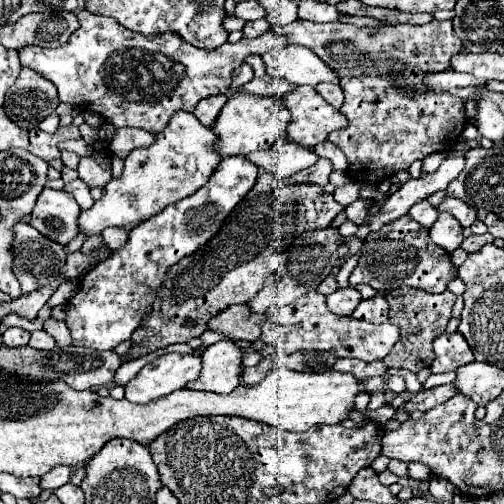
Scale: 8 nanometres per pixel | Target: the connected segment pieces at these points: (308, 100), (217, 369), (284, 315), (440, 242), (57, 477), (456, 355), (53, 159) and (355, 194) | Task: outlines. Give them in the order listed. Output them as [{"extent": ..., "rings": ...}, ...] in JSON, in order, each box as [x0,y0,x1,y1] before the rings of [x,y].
[{"extent":[283,86,347,148],"rings":[[[297,86],[295,92],[283,96],[283,102],[293,116],[287,126],[289,140],[305,148],[313,148],[331,132],[347,126],[347,118],[331,108],[315,88]]]},{"extent":[187,340,241,394],"rings":[[[233,340],[211,344],[203,352],[203,370],[187,388],[229,394],[239,386],[241,378],[241,348]]]},{"extent":[261,290,399,362],"rings":[[[313,290],[301,296],[295,304],[267,310],[267,322],[261,328],[261,340],[263,344],[281,348],[287,354],[299,350],[315,350],[331,352],[337,358],[359,358],[363,362],[375,362],[383,360],[399,342],[399,328],[389,322],[371,324],[355,320],[353,316],[337,316],[327,308],[327,298]]]},{"extent":[429,212,463,252],"rings":[[[449,212],[439,214],[439,218],[433,224],[433,228],[429,230],[429,234],[431,234],[431,240],[447,252],[457,250],[463,242],[463,228]]]},{"extent":[41,466,73,490],"rings":[[[57,466],[57,468],[53,468],[51,472],[47,472],[47,474],[41,478],[41,488],[43,488],[43,490],[61,488],[63,484],[69,482],[71,472],[73,472],[73,470],[67,468],[67,466]]]},{"extent":[431,332,475,374],"rings":[[[459,332],[441,334],[433,342],[433,350],[435,350],[435,360],[431,364],[431,372],[433,374],[457,370],[459,366],[469,364],[469,362],[475,360],[469,344],[465,342],[465,338]]]},{"extent":[29,124,81,172],"rings":[[[71,124],[65,128],[57,128],[57,132],[53,132],[53,134],[41,132],[39,128],[31,128],[29,130],[29,152],[43,158],[49,166],[61,172],[64,165],[58,144],[65,138],[81,138],[79,128]]]},{"extent":[333,180,361,208],"rings":[[[351,180],[351,182],[347,182],[345,186],[335,188],[333,198],[335,198],[343,208],[347,208],[351,202],[355,202],[355,200],[359,198],[359,188],[361,188],[361,184],[355,182],[355,180]]]}]

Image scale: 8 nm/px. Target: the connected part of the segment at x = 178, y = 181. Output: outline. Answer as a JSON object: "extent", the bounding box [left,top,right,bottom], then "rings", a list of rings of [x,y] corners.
{"extent":[79,112,221,236],"rings":[[[175,112],[167,128],[157,134],[149,148],[137,148],[125,158],[121,178],[111,180],[105,186],[101,200],[97,200],[91,210],[81,212],[79,230],[87,236],[101,234],[107,226],[133,230],[139,222],[159,214],[165,206],[191,196],[209,182],[221,162],[221,156],[213,150],[215,142],[217,136],[213,130],[205,128],[193,114]]]}

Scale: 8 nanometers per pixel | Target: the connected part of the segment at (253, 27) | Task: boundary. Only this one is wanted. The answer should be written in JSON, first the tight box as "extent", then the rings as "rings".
{"extent":[243,18,269,38],"rings":[[[263,18],[263,20],[255,20],[255,22],[247,22],[245,28],[243,28],[243,36],[245,38],[257,38],[261,36],[265,30],[269,30],[269,22]]]}

